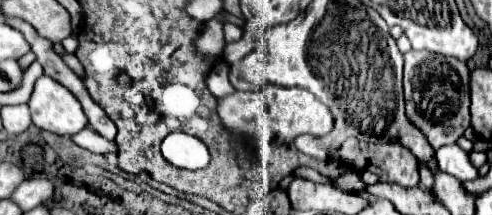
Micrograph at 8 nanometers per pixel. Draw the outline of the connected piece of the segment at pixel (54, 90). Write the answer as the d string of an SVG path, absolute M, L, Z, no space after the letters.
M41 76L29 100L31 120L37 128L59 134L75 136L87 126L87 116L79 100L59 82Z

